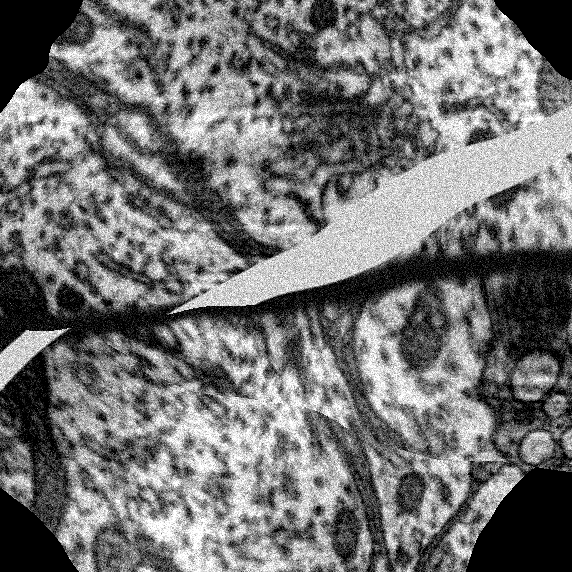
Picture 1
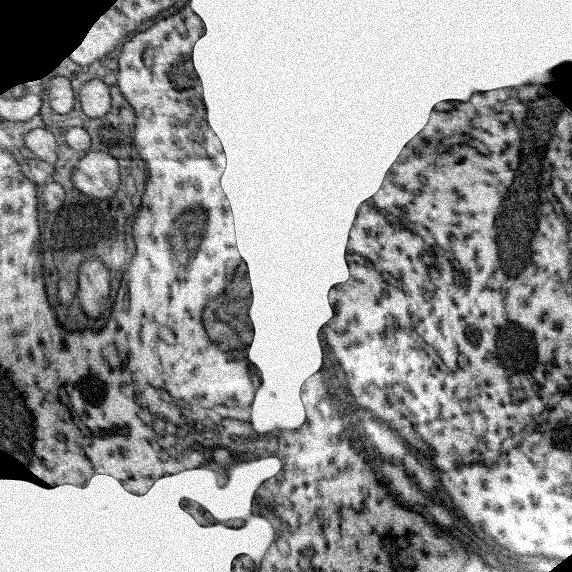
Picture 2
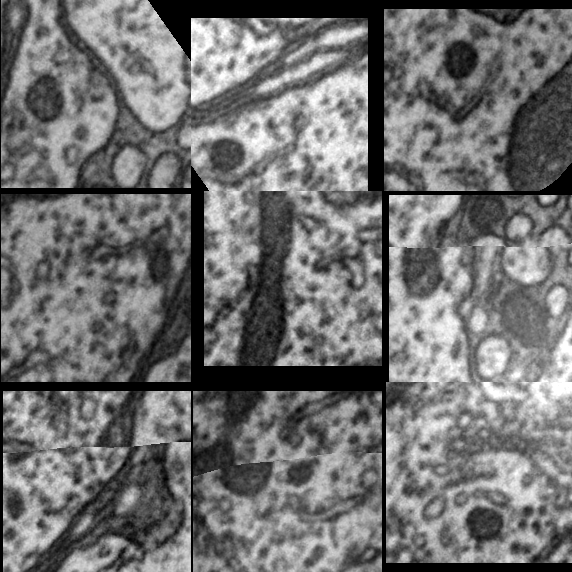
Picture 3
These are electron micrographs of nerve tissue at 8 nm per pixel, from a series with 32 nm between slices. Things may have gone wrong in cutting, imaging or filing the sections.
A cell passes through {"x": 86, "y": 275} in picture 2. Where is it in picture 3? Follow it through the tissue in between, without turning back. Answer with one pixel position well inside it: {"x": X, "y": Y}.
{"x": 492, "y": 358}

